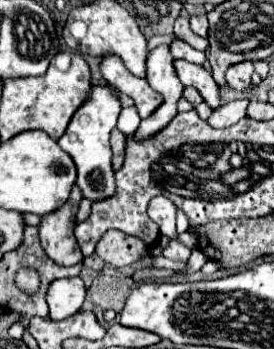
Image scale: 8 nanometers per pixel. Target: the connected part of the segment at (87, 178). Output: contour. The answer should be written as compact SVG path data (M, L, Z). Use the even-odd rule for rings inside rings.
M92 85L88 91L88 97L84 105L78 107L74 117L70 119L70 125L66 133L58 139L58 145L74 159L78 169L78 181L76 185L82 189L82 195L90 201L94 199L106 199L114 193L114 171L110 165L110 131L116 127L116 119L120 113L120 99L118 89L112 85Z

